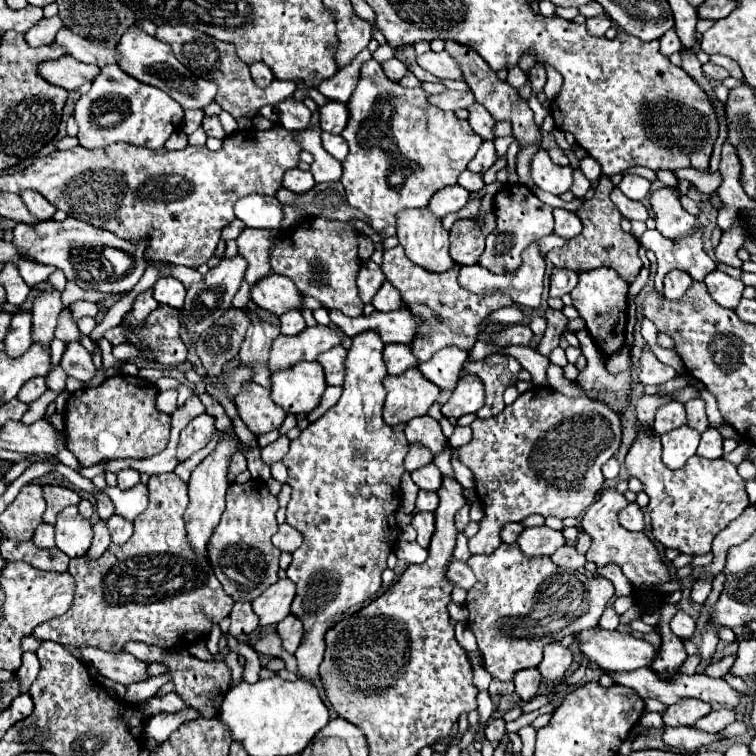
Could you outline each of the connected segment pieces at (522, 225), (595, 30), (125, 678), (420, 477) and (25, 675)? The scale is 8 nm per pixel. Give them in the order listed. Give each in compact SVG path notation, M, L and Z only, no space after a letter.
M506 183L494 197L496 201L496 217L498 217L498 225L496 229L488 235L486 239L486 249L478 259L478 265L486 267L492 273L508 273L514 271L522 257L520 253L528 247L528 243L546 237L552 233L554 229L554 217L552 217L552 207L542 203L532 191L528 191L524 185L516 183L510 185Z
M604 15L604 17L592 17L592 19L586 19L586 29L588 33L592 35L604 35L610 27L610 19Z
M80 645L76 649L86 665L94 667L100 675L104 675L116 683L130 685L130 683L148 679L146 677L146 663L132 657L126 651L108 653L102 649L92 649L92 645Z
M426 465L412 473L412 481L424 491L438 491L442 485L442 473L436 465Z
M24 653L24 655L22 655L22 667L16 671L18 677L20 677L20 687L22 687L24 693L30 689L32 681L36 679L38 669L40 669L38 657L36 657L34 653Z

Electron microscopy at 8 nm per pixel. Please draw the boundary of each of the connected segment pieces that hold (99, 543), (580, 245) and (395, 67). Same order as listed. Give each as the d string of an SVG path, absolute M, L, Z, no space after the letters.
M98 521L94 525L94 541L92 541L92 545L90 545L90 549L88 549L88 553L84 557L94 561L108 549L108 545L110 545L110 533L108 533L104 521Z
M606 175L600 177L594 197L584 201L584 205L576 211L584 225L582 233L578 237L570 239L564 247L548 251L548 255L546 255L548 261L552 261L556 267L564 267L564 269L572 269L572 271L588 271L588 269L606 265L606 267L612 267L626 283L632 283L636 279L636 275L642 269L642 261L638 257L640 243L634 235L624 233L620 227L622 215L616 209L616 205L610 201L610 193L614 187L616 185L612 183L610 177L606 177Z
M390 59L390 61L382 63L382 69L384 69L384 73L386 73L392 81L400 81L400 79L408 73L406 65L404 65L404 63L400 63L398 59Z

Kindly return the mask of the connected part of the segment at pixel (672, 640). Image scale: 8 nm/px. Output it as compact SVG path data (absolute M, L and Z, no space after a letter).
M666 603L662 609L662 619L658 629L662 631L662 645L660 645L660 653L656 655L656 661L652 663L652 669L656 673L660 673L662 677L672 677L676 675L676 669L684 663L686 659L686 651L682 645L682 639L676 637L670 629L668 629L668 621L672 619L672 613L680 611L678 603Z

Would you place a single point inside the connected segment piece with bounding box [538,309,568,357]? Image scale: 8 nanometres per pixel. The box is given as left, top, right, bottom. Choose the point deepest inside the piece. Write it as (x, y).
(557, 322)

